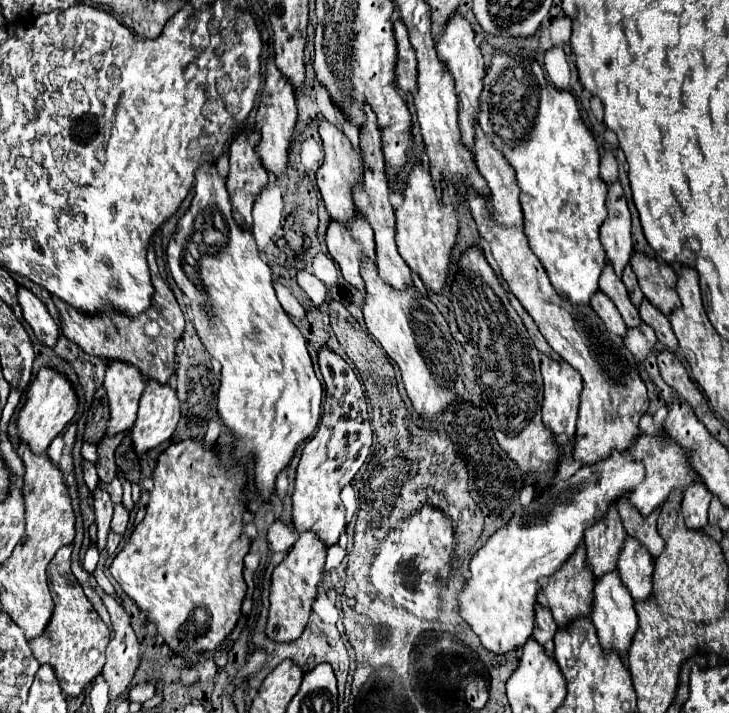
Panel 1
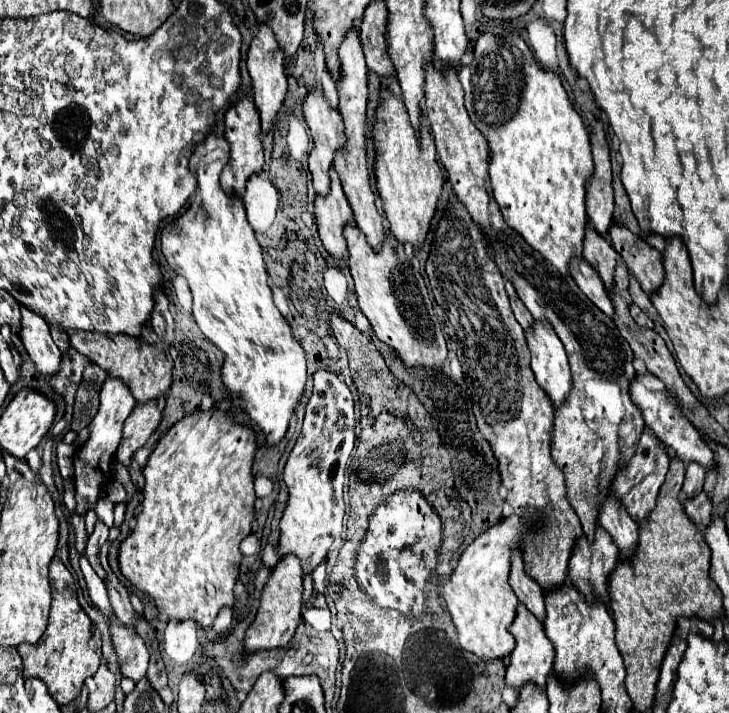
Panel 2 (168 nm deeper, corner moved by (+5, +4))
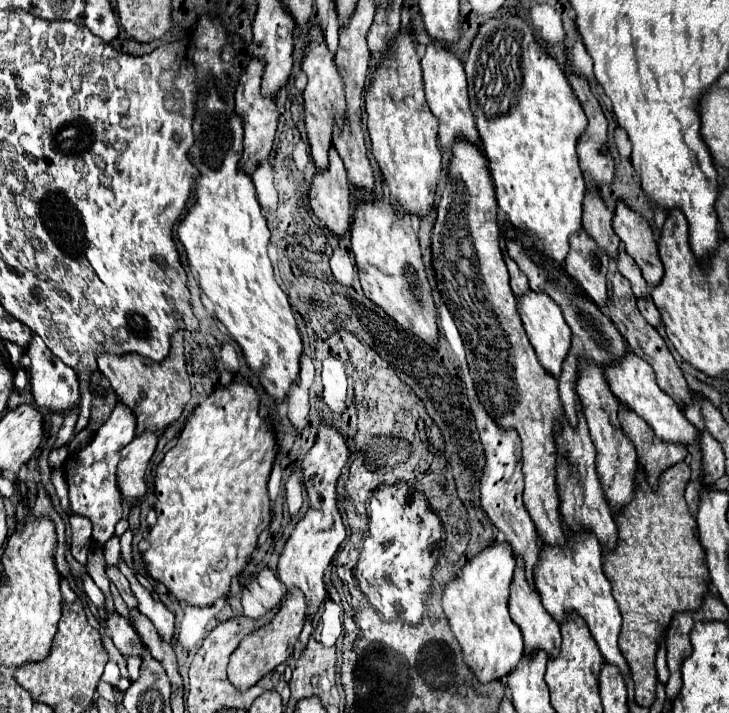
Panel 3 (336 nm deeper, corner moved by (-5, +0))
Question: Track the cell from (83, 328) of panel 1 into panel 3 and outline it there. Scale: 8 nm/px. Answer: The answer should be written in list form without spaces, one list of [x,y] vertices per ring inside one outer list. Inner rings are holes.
[[[174,332],[170,354],[162,362],[148,360],[134,352],[130,354],[98,354],[98,370],[110,380],[118,398],[130,406],[138,420],[138,432],[160,432],[170,426],[182,414],[186,402],[190,400],[190,382],[184,366],[184,348],[182,348],[182,332]]]

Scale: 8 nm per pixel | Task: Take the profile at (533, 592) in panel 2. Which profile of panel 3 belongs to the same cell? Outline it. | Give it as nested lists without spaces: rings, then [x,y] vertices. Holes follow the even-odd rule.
[[[472,408],[476,416],[476,426],[480,432],[480,440],[486,450],[488,464],[484,466],[484,476],[480,480],[480,492],[482,492],[482,508],[488,514],[488,518],[494,522],[494,526],[506,536],[506,542],[512,544],[514,554],[524,560],[526,580],[530,588],[536,588],[534,582],[534,568],[538,564],[540,554],[540,536],[534,528],[534,522],[524,506],[522,490],[524,490],[524,478],[520,472],[520,438],[514,430],[502,430],[496,426],[496,422],[484,412],[484,408]]]

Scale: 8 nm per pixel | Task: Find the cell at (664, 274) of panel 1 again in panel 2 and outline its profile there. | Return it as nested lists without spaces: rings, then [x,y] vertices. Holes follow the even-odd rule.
[[[616,222],[610,226],[608,236],[616,252],[622,256],[622,260],[634,274],[634,278],[640,282],[640,286],[648,294],[656,292],[664,280],[664,266],[660,252],[648,246],[640,236],[632,234],[626,226]]]

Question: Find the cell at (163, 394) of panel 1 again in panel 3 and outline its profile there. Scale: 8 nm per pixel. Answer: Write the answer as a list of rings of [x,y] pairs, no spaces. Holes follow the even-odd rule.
[[[140,432],[124,450],[118,464],[118,488],[122,496],[134,504],[134,500],[142,500],[146,492],[146,468],[158,446],[156,432]]]

